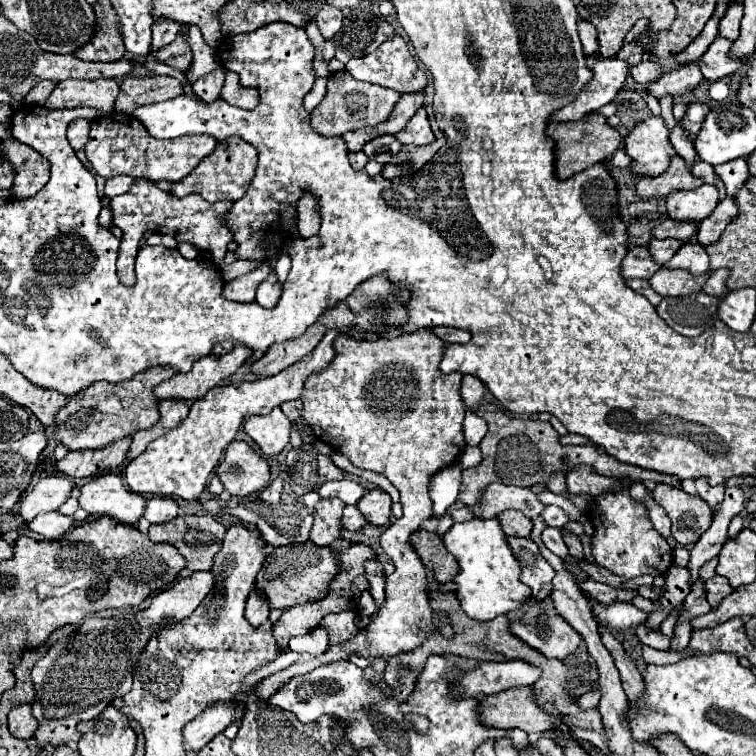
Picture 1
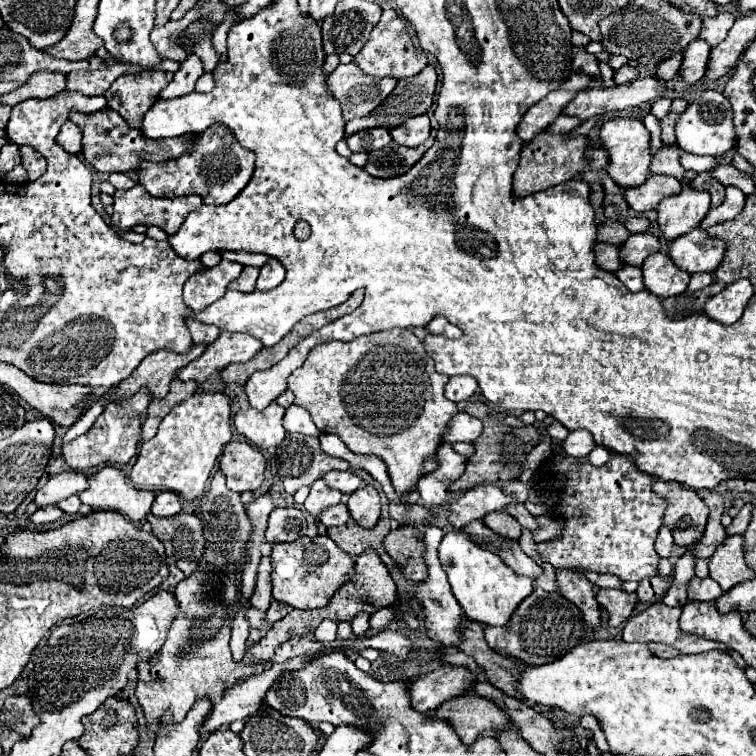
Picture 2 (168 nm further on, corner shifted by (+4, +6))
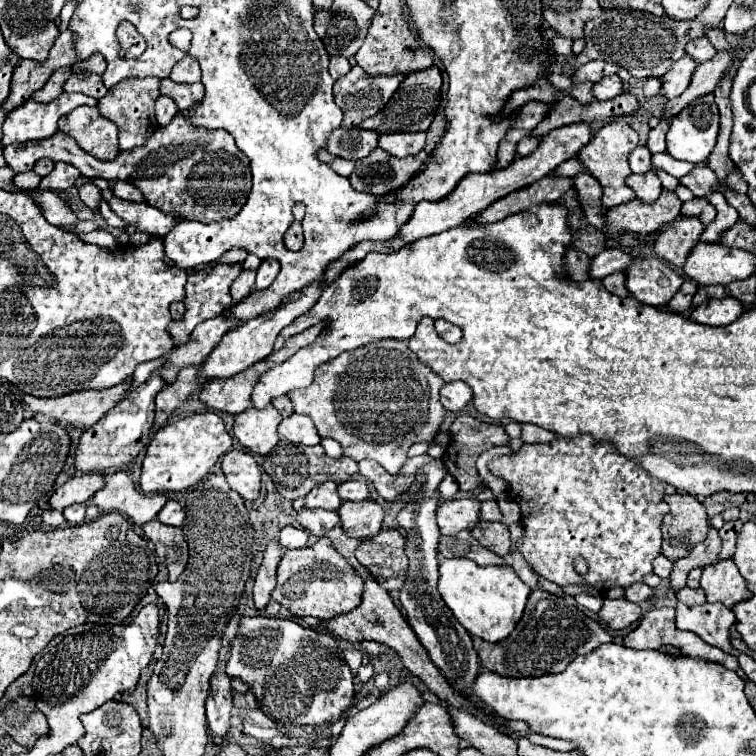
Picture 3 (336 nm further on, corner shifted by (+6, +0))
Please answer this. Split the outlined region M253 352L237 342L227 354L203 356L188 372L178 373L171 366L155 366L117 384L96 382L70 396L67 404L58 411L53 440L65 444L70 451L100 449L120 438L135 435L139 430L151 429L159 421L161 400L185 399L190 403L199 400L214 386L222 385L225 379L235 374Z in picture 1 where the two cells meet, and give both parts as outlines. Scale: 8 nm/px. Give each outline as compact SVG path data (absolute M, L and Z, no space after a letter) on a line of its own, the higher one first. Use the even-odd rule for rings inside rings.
M240 342L234 343L233 350L223 355L203 356L193 363L188 372L175 374L164 380L154 389L154 396L159 401L167 399L185 399L193 403L212 390L222 385L224 380L235 374L245 361L249 360L253 350Z
M155 366L128 381L117 384L96 382L86 390L70 396L67 404L56 415L53 440L65 444L70 451L100 449L120 438L135 435L139 430L151 429L159 421L158 398L154 396L157 385L178 374L171 366Z

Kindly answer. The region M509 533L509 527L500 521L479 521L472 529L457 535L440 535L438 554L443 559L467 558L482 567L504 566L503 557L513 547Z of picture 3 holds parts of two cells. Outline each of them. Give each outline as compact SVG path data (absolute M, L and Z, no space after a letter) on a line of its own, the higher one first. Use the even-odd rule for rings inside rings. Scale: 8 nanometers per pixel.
M479 521L470 529L471 537L475 538L480 546L492 550L499 557L504 557L511 552L513 545L509 533L509 527L500 521Z
M470 529L458 532L454 536L440 535L437 550L443 559L463 557L482 567L504 566L505 564L503 557L480 546L479 542L471 537Z

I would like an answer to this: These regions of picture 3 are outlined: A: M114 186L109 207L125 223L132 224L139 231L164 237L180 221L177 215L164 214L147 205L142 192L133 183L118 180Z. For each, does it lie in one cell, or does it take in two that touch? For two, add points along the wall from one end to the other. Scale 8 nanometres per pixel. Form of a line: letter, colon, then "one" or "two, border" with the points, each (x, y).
A: two, border (113, 196), (124, 200), (143, 202)

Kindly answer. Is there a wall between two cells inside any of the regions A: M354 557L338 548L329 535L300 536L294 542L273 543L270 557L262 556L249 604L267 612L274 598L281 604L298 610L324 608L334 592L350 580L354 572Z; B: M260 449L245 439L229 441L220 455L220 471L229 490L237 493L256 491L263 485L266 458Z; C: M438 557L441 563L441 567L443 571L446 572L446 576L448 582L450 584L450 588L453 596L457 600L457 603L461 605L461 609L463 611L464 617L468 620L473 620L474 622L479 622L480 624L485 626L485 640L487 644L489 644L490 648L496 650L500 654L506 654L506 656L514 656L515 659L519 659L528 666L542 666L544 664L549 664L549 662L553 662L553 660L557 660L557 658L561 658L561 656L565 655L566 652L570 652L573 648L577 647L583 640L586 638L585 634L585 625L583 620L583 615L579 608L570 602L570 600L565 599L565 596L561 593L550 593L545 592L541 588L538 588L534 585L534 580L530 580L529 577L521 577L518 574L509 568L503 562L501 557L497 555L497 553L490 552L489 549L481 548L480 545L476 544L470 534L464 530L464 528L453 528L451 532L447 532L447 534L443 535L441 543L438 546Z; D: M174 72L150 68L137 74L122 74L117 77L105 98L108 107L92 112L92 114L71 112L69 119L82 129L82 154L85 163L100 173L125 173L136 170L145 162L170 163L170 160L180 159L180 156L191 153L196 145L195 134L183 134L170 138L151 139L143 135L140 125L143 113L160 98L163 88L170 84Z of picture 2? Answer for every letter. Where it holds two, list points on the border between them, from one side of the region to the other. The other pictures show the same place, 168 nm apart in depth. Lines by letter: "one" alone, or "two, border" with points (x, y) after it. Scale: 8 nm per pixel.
A: two, border (270, 557), (271, 570), (269, 577), (271, 580), (272, 598)
B: one
C: two, border (535, 586), (504, 624), (485, 626)
D: two, border (107, 107), (114, 109), (130, 126), (139, 129)

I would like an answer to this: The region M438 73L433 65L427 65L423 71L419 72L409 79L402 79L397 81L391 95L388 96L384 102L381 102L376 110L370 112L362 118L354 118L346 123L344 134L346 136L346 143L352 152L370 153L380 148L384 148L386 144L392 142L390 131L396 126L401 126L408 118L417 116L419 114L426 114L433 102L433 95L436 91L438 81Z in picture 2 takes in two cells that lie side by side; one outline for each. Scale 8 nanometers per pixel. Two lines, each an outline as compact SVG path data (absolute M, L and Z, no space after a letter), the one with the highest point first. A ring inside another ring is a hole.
M427 65L423 71L419 72L409 79L402 79L397 81L394 90L391 91L391 95L388 96L384 102L381 102L376 110L370 112L368 115L362 118L354 118L346 123L344 128L344 134L346 137L353 136L361 130L373 129L376 127L385 128L391 131L396 126L401 126L408 118L417 116L419 114L426 114L433 102L433 95L436 91L436 85L438 81L438 73L433 65Z
M380 127L361 130L361 132L353 134L353 136L346 137L347 146L354 153L370 153L384 148L386 144L391 142L392 136L390 131Z

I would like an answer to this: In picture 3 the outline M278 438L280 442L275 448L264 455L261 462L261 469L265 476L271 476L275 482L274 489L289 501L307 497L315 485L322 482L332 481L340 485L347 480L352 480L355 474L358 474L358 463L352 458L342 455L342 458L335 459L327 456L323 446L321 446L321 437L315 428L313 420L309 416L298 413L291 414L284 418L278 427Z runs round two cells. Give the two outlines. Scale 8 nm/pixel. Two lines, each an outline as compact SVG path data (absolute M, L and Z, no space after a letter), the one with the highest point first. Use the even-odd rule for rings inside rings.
M298 413L291 414L279 423L278 438L280 441L304 446L315 446L322 439L319 437L313 420L309 416Z
M280 441L275 448L264 455L261 460L261 469L265 476L271 476L275 482L274 489L289 501L307 497L315 485L322 482L332 481L340 485L347 480L352 480L358 474L358 463L352 458L342 455L342 458L335 459L327 456L321 444L315 446L304 446L292 444L289 441Z

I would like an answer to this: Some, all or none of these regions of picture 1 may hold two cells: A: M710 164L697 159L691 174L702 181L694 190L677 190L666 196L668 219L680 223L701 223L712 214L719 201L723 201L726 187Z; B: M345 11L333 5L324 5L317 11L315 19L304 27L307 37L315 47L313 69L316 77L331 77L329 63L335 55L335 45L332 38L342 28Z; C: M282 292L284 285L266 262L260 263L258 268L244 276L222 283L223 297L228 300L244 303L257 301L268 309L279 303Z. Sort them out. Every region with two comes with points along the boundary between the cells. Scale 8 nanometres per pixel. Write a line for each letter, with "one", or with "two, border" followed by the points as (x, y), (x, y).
A: two, border (702, 183), (713, 185), (717, 190), (719, 200)
B: two, border (314, 20), (320, 32), (325, 37), (331, 39)
C: two, border (271, 271), (257, 286), (255, 290), (256, 300)

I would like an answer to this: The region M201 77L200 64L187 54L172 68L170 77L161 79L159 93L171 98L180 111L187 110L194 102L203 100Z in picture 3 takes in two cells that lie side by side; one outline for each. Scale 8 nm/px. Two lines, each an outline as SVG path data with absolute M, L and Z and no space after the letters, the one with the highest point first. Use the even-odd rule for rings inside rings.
M187 54L177 62L176 67L172 68L170 77L174 82L182 84L194 84L200 82L202 77L200 64L198 64L196 59L193 59L193 57L190 57L190 55Z
M171 77L161 79L159 93L162 96L171 98L177 109L187 110L194 102L202 101L204 88L201 82L194 84L182 84L174 82Z

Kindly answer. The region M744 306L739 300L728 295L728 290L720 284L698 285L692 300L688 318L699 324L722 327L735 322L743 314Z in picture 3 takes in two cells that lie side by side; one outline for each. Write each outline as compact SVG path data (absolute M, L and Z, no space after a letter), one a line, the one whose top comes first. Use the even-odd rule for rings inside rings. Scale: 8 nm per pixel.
M698 285L695 296L693 296L692 309L695 309L695 307L699 306L704 300L711 298L720 299L724 298L724 296L728 296L728 290L723 285Z
M728 295L720 299L711 298L704 300L695 309L691 309L687 315L693 322L713 327L722 327L735 322L743 314L743 308L744 306L739 300Z

